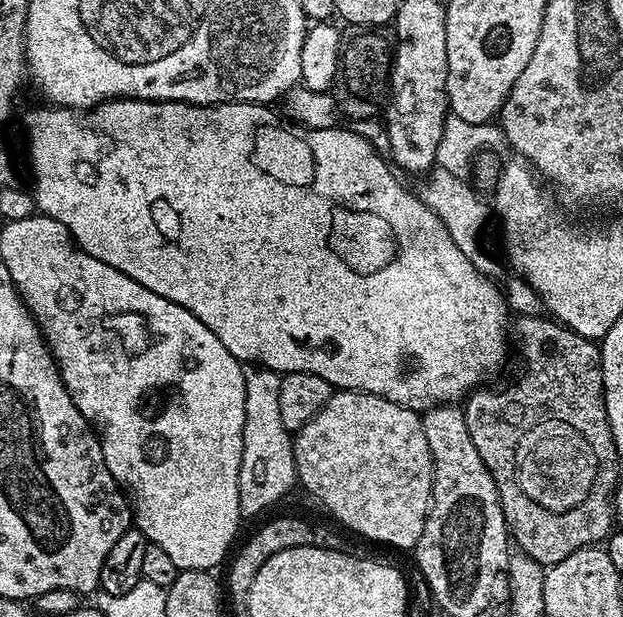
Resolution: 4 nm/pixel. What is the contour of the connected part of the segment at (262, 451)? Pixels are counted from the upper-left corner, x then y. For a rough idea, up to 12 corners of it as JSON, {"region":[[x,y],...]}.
{"region":[[245,367],[242,516],[297,483],[281,375]]}

